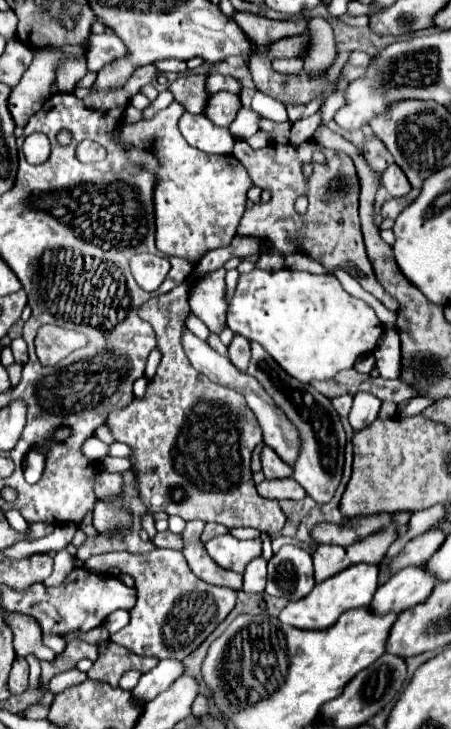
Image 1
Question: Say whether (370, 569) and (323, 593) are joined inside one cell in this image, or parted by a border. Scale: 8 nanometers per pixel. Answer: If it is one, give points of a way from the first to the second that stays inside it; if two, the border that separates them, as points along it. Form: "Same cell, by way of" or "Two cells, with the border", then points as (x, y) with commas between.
Same cell, by way of (354, 589)

